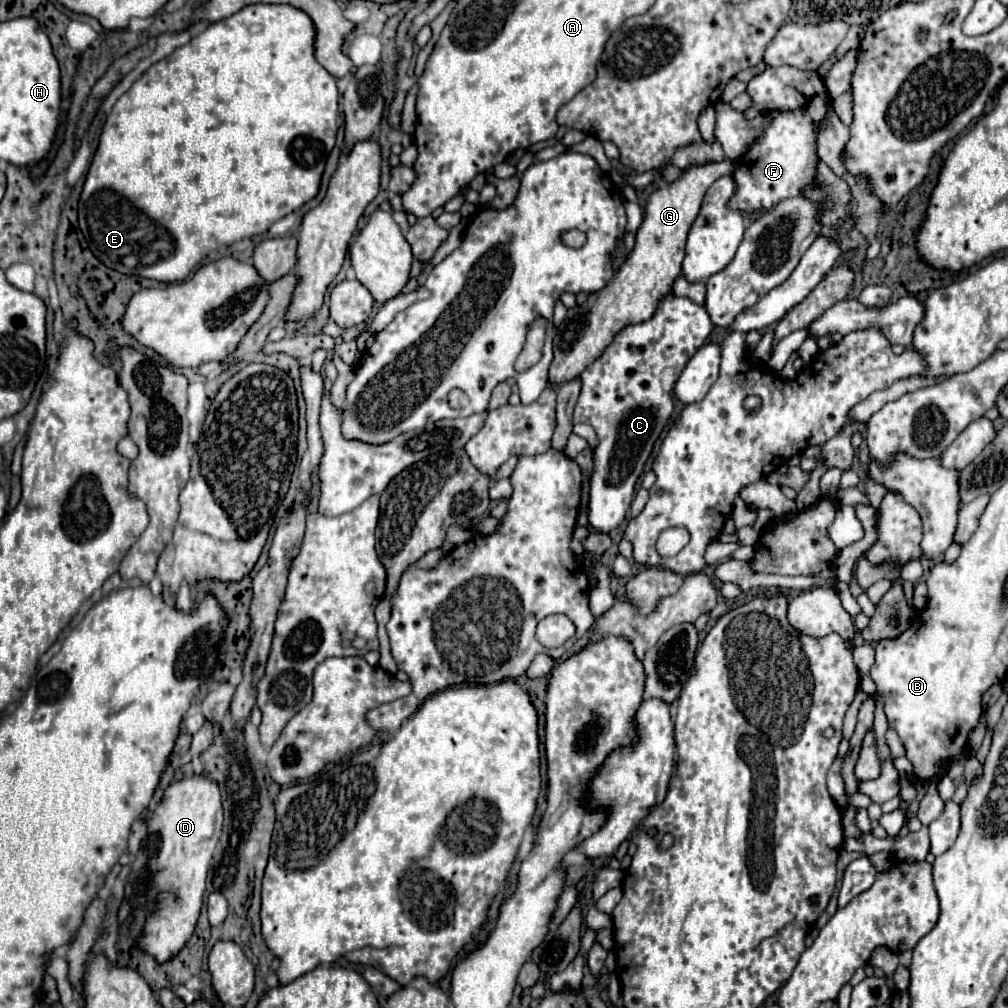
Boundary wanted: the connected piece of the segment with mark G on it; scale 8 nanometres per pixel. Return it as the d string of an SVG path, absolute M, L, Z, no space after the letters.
M732 159L692 165L684 169L678 179L650 193L642 225L636 231L634 249L628 255L628 259L618 267L618 271L604 289L590 293L584 305L568 309L566 319L558 327L554 343L554 361L550 365L548 375L550 383L560 385L578 377L590 363L594 363L594 359L600 357L602 349L610 345L614 333L618 333L622 325L646 321L652 317L658 299L672 291L672 283L682 271L686 237L694 219L698 217L706 189L718 177L724 175L734 175Z

